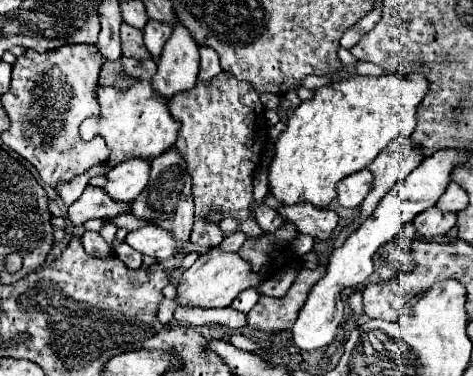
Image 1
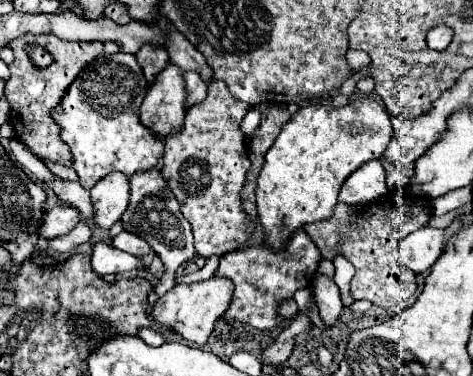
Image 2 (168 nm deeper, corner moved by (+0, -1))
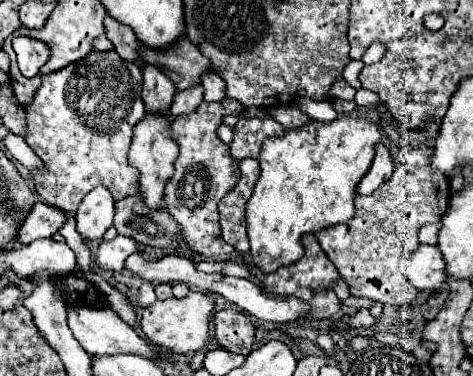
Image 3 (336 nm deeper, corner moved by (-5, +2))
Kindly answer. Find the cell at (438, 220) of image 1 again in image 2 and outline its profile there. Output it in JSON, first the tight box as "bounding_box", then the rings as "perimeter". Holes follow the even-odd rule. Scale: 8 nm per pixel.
{"bounding_box":[399,226,445,274],"perimeter":[[[425,226],[401,240],[399,258],[403,266],[411,268],[415,274],[421,274],[437,262],[443,248],[445,248],[445,230]]]}

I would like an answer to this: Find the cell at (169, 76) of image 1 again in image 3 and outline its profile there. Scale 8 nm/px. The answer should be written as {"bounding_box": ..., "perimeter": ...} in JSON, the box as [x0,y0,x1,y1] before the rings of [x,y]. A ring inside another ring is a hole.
{"bounding_box":[128,115,178,211],"perimeter":[[[146,115],[136,127],[134,127],[134,137],[132,137],[132,147],[128,153],[128,163],[140,171],[140,187],[138,195],[142,203],[154,211],[164,209],[162,197],[164,197],[164,185],[166,181],[174,175],[174,161],[178,157],[178,145],[174,139],[170,139],[170,117],[158,119],[156,115]]]}

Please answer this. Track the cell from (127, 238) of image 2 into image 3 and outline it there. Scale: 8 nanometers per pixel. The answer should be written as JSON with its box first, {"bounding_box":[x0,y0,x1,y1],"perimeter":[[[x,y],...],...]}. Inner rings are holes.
{"bounding_box":[94,235,138,271],"perimeter":[[[118,235],[112,241],[102,241],[96,257],[94,257],[94,265],[104,269],[104,271],[120,271],[124,267],[124,261],[128,255],[136,253],[138,245],[134,239]]]}

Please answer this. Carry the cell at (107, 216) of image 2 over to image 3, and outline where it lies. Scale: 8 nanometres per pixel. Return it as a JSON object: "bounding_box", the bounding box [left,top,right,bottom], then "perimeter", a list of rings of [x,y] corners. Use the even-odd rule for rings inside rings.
{"bounding_box":[76,187,114,241],"perimeter":[[[96,187],[90,191],[76,211],[76,231],[84,241],[102,239],[108,227],[112,227],[114,199],[106,187]]]}

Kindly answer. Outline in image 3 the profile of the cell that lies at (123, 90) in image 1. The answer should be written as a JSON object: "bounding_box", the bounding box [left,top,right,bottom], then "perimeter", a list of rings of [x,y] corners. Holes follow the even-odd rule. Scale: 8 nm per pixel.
{"bounding_box":[24,51,144,271],"perimeter":[[[90,51],[84,59],[74,61],[50,75],[42,75],[42,85],[34,93],[32,103],[24,107],[26,109],[24,139],[44,163],[44,169],[30,171],[30,179],[34,183],[32,189],[36,195],[42,197],[42,201],[60,209],[66,215],[66,221],[58,233],[66,239],[66,245],[75,252],[77,264],[86,271],[94,269],[94,259],[86,242],[74,227],[76,207],[82,201],[82,197],[98,185],[104,185],[112,193],[114,201],[136,195],[138,171],[134,171],[134,167],[126,163],[126,155],[132,143],[132,129],[144,117],[144,107],[136,103],[142,101],[140,91],[142,91],[142,69],[138,65],[118,59],[114,51],[108,53]]]}

